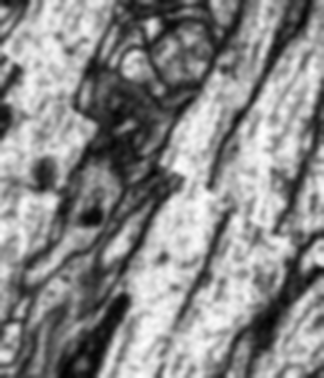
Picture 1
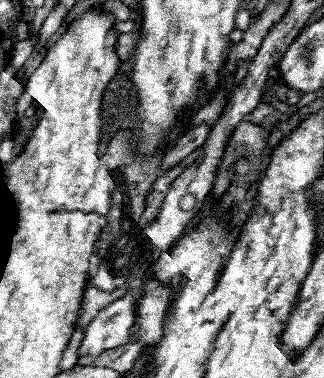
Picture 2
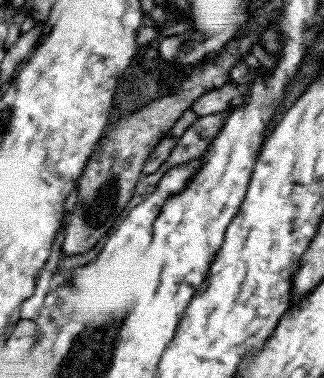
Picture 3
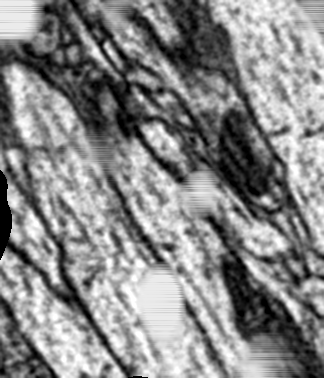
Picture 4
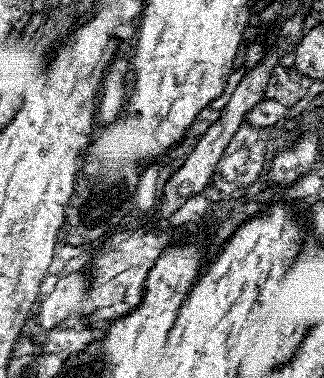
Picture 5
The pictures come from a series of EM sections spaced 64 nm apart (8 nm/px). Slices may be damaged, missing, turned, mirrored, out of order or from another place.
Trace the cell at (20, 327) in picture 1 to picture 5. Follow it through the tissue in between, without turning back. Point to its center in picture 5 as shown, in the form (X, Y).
(64, 342)

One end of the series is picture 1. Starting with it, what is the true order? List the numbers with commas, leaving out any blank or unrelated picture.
1, 3, 4, 2, 5

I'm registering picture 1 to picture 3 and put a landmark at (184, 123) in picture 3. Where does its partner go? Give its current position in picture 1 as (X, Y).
(153, 108)

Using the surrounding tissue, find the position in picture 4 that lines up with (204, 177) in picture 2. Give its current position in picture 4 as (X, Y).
(142, 129)

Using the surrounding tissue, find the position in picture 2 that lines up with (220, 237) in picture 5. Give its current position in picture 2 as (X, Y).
(228, 247)

